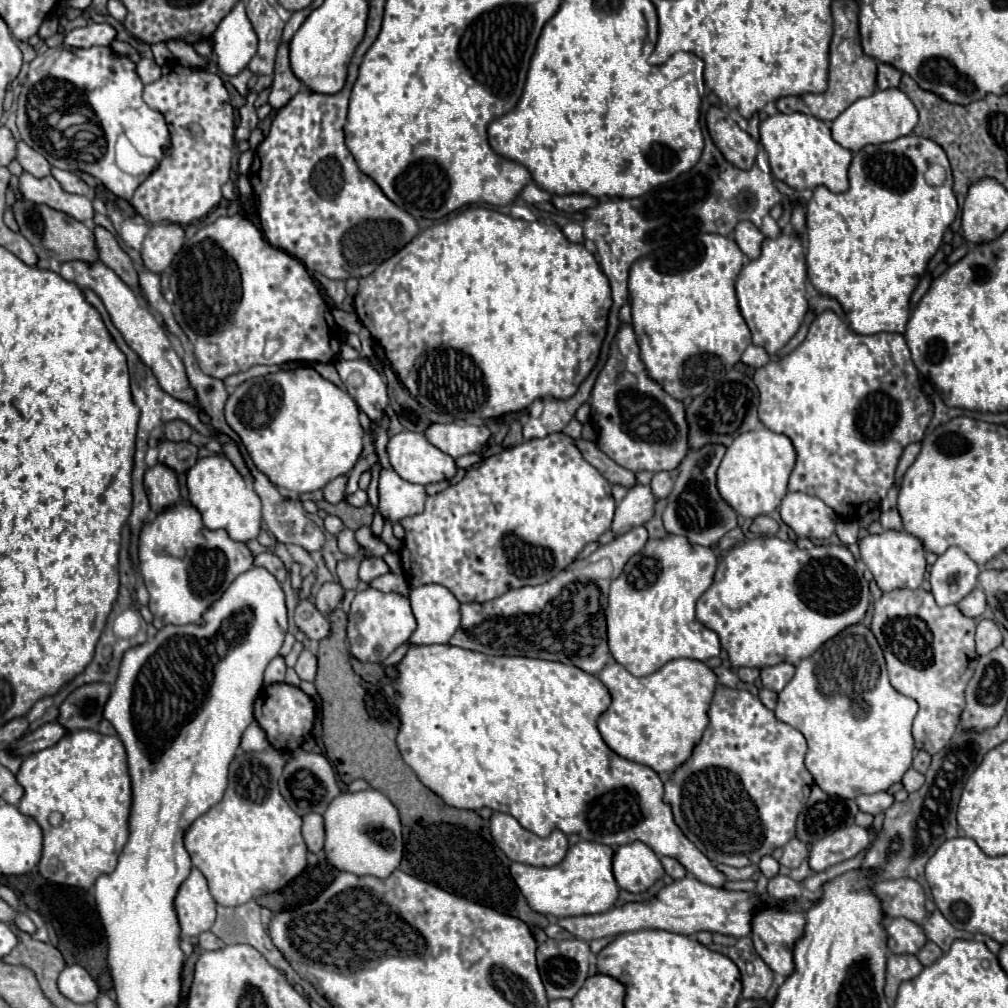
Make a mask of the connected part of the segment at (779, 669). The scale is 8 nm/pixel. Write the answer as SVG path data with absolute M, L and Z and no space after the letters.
M779 663L775 667L761 669L763 687L767 687L771 691L777 691L777 693L791 681L793 675L795 675L795 665L791 665L791 663Z

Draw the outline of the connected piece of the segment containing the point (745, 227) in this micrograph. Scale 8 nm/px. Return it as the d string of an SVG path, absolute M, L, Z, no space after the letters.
M741 221L735 227L735 243L739 245L739 249L749 259L757 259L759 257L759 247L763 245L763 239L765 239L765 235L751 221Z

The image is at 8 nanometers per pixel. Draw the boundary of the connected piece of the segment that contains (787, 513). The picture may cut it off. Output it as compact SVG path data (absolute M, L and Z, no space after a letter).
M787 493L779 505L781 519L799 535L813 541L829 539L835 531L837 515L819 497L807 493Z

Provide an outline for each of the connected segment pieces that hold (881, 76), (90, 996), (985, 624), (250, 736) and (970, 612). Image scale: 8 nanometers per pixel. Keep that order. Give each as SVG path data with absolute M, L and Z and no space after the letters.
M879 63L877 87L879 89L889 89L889 87L899 87L899 83L901 83L901 73L887 63Z
M67 965L57 983L59 991L73 1003L93 1003L99 995L95 979L81 965Z
M981 619L977 623L977 633L975 633L975 643L977 643L977 655L987 655L995 647L999 647L1003 641L1003 635L995 621Z
M255 721L245 729L243 739L241 739L241 749L243 751L265 751L265 749L269 749L269 741L265 737L265 731Z
M977 587L975 591L971 591L971 595L967 595L967 597L963 597L961 601L959 601L959 609L967 615L967 617L981 617L983 615L983 611L985 611L985 607L987 607L987 603L985 603L985 595L983 595L983 591Z

